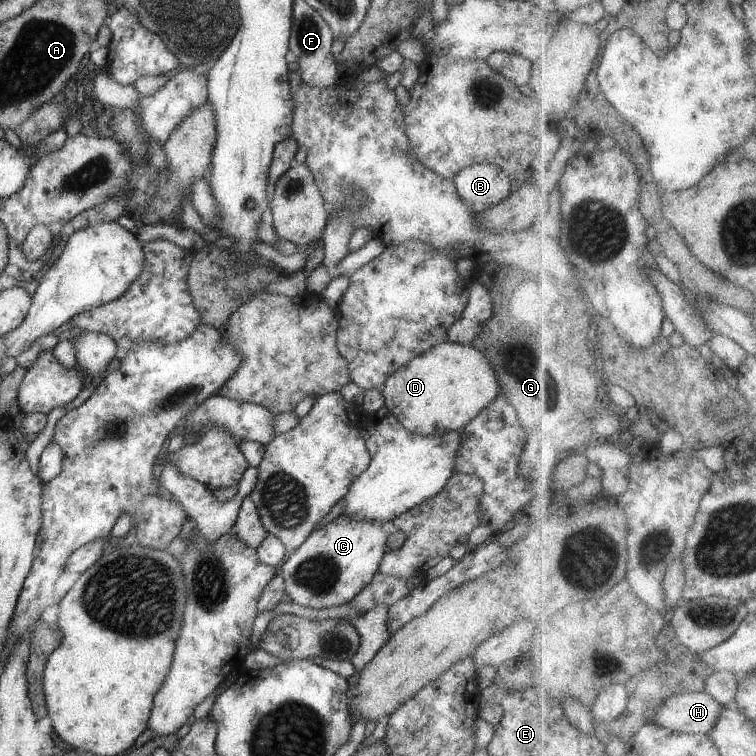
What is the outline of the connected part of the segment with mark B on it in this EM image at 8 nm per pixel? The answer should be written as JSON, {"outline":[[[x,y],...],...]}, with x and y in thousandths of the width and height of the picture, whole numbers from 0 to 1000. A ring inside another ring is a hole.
{"outline":[[[638,216],[607,225],[599,239],[608,262],[628,276],[669,265],[683,246],[663,222]]]}

